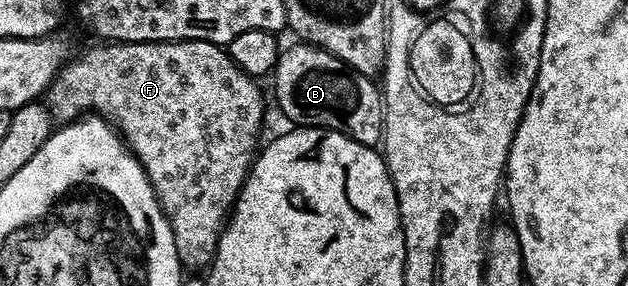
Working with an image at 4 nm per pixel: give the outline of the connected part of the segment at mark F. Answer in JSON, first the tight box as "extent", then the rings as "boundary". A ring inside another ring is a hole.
{"extent":[47,40,265,269],"boundary":[[[174,40],[172,42],[158,42],[156,44],[123,44],[120,42],[101,42],[98,48],[89,48],[81,57],[70,59],[62,68],[61,73],[53,79],[47,93],[47,107],[50,117],[57,122],[72,122],[86,114],[96,113],[102,120],[109,121],[116,128],[129,145],[130,152],[136,156],[143,166],[147,178],[169,219],[171,230],[175,234],[175,250],[181,259],[182,269],[201,268],[208,269],[213,262],[213,255],[217,252],[217,243],[221,237],[221,230],[227,223],[227,213],[237,203],[237,195],[245,184],[245,178],[258,151],[257,135],[261,132],[261,119],[265,116],[265,100],[261,97],[261,88],[256,79],[244,72],[229,57],[228,51],[220,44],[212,44],[206,40]]]}

